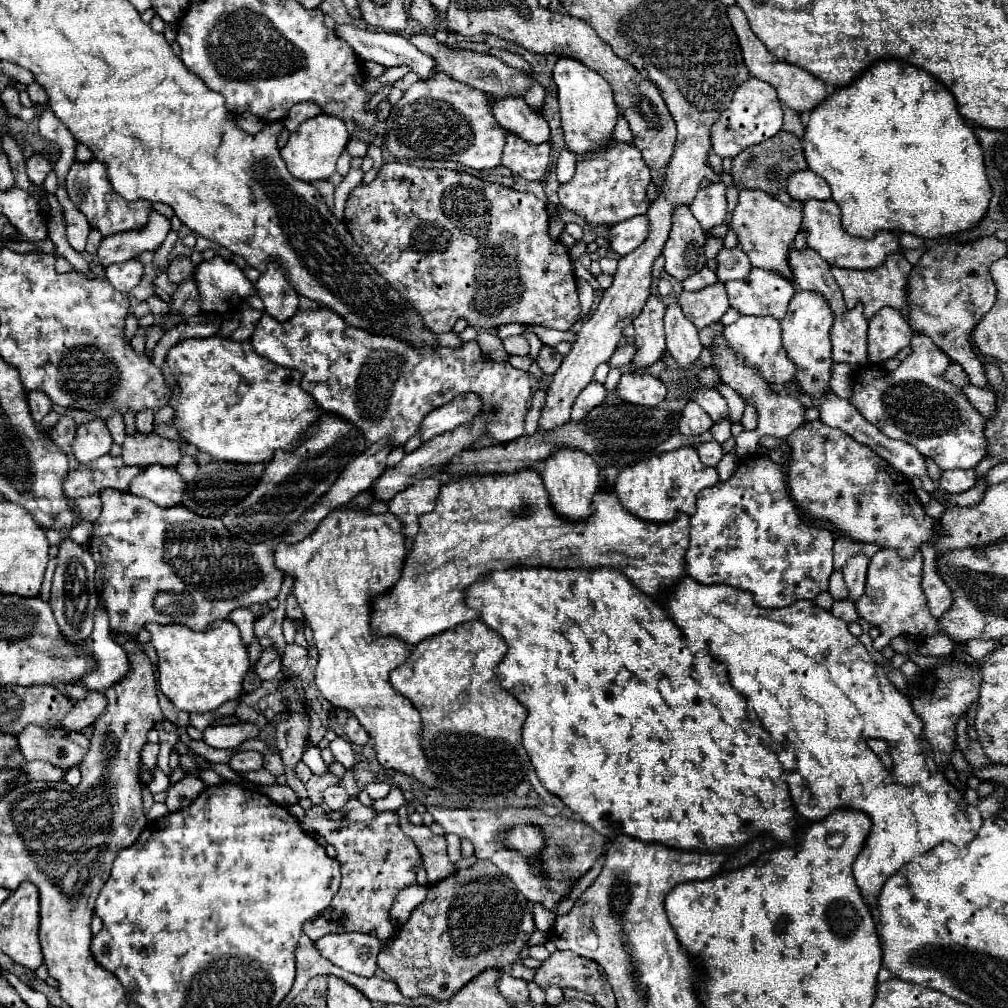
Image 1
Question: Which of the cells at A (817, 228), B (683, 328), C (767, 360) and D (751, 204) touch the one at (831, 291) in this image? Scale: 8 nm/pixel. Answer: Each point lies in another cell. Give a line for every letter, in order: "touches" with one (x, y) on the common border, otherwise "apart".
A: touches (819, 254)
B: apart
C: apart
D: touches (787, 261)

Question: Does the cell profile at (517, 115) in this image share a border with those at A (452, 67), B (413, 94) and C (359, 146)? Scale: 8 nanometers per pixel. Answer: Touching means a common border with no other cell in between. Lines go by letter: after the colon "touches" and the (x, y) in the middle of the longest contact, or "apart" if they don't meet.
A: touches (505, 97)
B: touches (492, 114)
C: apart

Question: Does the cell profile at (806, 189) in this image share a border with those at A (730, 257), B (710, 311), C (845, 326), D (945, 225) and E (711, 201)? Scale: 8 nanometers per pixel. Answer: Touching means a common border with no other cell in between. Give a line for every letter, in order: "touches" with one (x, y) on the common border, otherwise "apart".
A: apart
B: apart
C: apart
D: touches (823, 180)
E: apart

